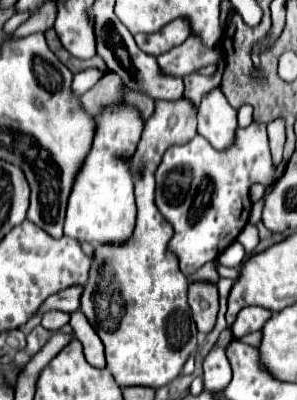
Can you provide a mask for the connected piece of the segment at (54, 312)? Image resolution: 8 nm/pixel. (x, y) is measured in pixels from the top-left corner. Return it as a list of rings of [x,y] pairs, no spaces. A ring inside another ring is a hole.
[[[50,309],[48,313],[44,313],[42,317],[42,327],[50,329],[50,331],[58,331],[62,325],[66,325],[70,321],[70,315],[58,309]]]

